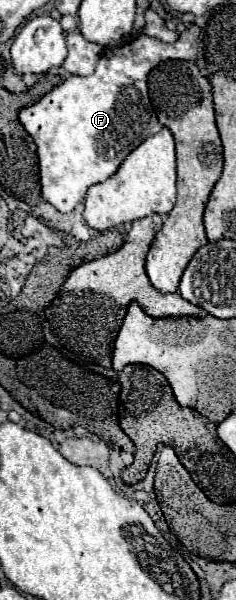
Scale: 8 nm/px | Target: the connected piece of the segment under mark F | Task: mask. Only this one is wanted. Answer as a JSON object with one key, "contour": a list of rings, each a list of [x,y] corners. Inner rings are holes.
{"contour":[[[190,25],[176,43],[162,43],[154,37],[126,41],[114,51],[104,51],[92,75],[72,75],[38,103],[20,111],[20,123],[38,147],[42,199],[60,213],[70,213],[84,199],[90,185],[114,175],[130,151],[162,129],[148,97],[146,77],[162,61],[194,59],[198,37],[200,29]]]}

